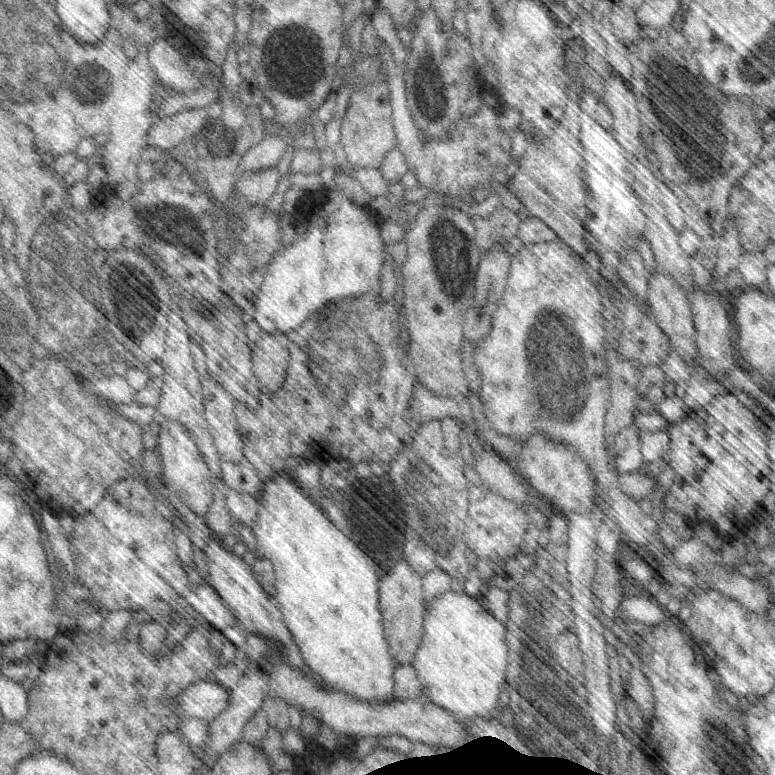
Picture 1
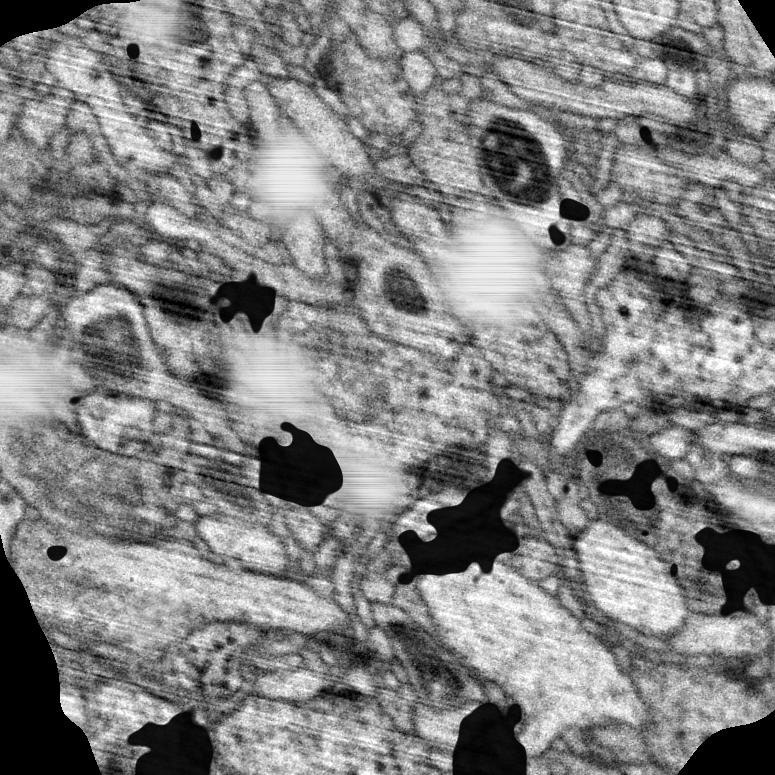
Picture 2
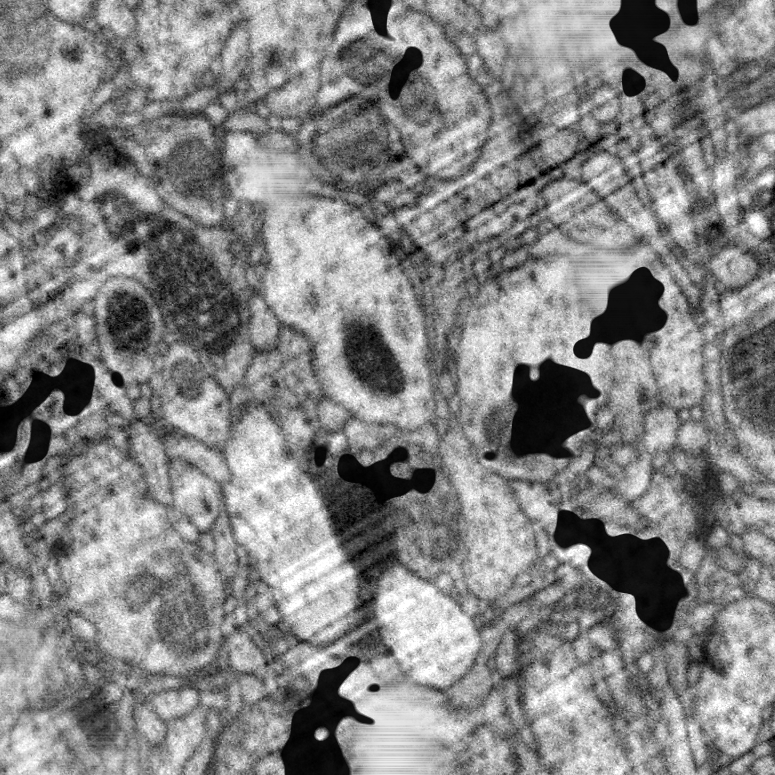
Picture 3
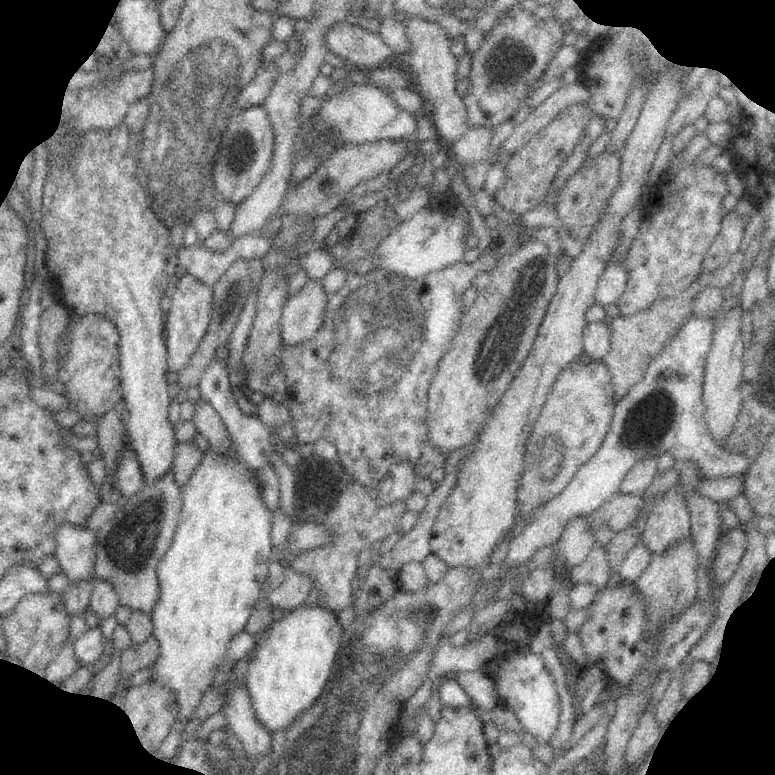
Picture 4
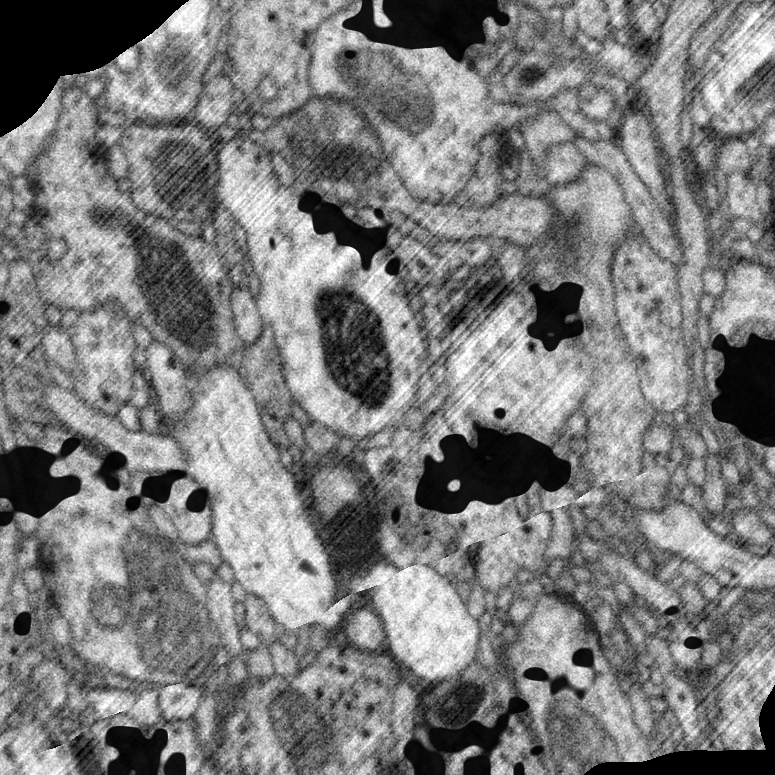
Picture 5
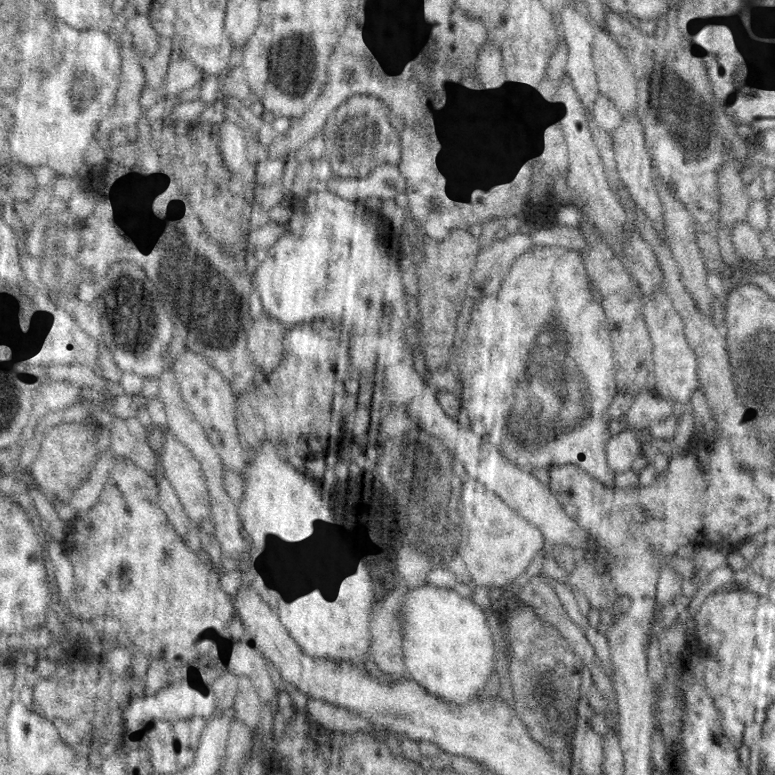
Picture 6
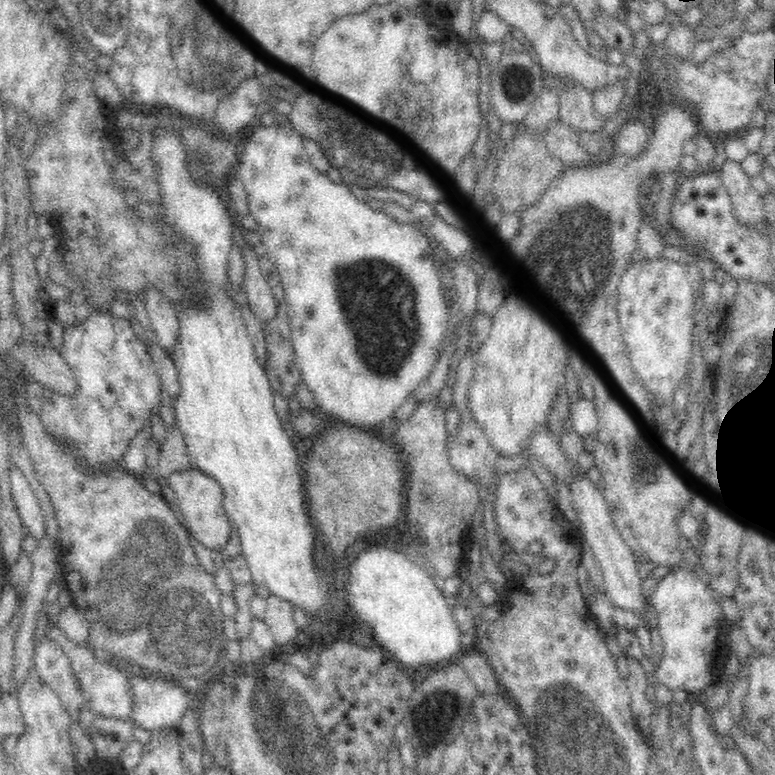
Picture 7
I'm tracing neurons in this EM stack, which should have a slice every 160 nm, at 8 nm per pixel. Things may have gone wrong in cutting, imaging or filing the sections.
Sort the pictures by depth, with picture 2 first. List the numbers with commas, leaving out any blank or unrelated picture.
2, 4, 1, 6, 3, 5, 7

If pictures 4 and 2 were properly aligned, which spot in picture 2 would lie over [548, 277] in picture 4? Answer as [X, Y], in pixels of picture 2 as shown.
[343, 198]

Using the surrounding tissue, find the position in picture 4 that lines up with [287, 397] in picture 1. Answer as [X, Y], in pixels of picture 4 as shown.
[301, 336]

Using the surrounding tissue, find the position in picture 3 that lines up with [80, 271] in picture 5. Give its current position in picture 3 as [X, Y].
[91, 266]

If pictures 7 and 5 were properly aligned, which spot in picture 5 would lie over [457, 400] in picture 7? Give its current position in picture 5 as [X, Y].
[429, 422]

